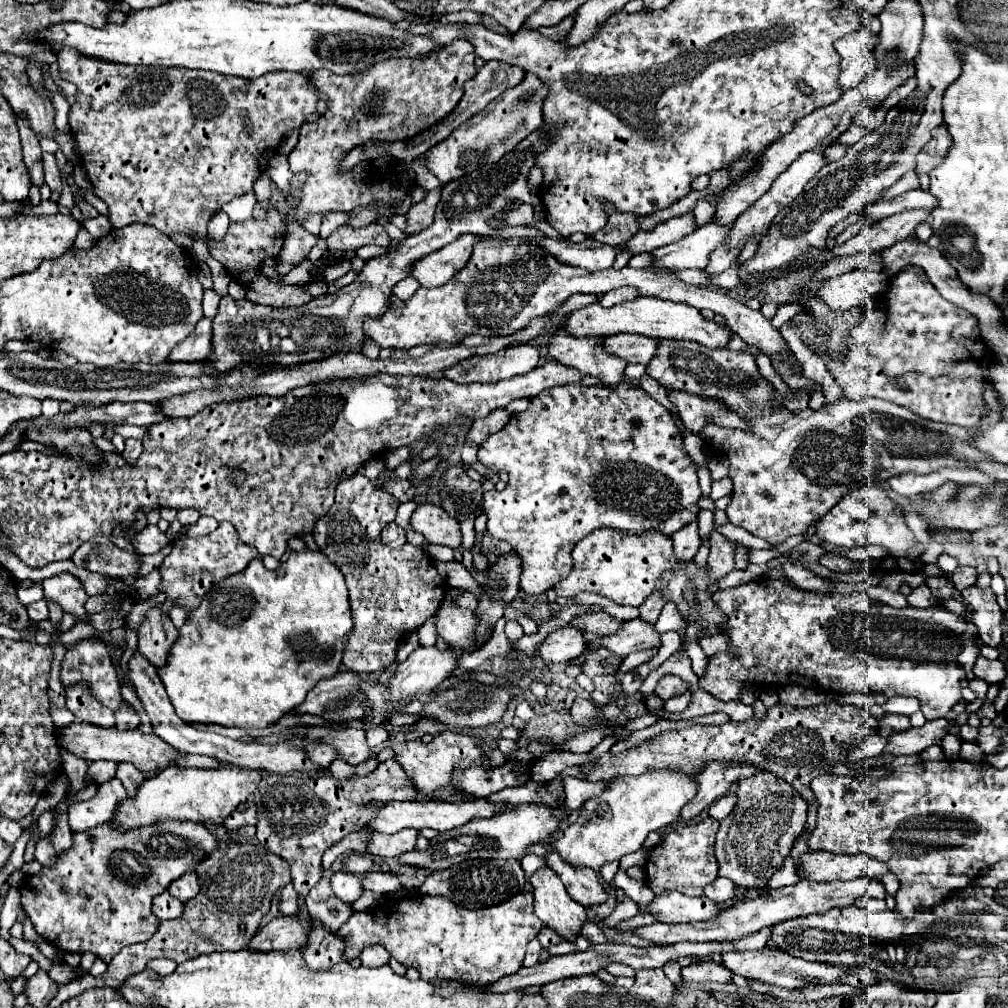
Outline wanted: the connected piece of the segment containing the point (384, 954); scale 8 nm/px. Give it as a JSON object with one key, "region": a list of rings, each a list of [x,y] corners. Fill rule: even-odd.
{"region":[[[374,943],[370,947],[364,947],[364,951],[360,953],[360,961],[362,965],[366,967],[380,967],[380,965],[386,965],[390,959],[388,951],[384,949],[382,943]]]}

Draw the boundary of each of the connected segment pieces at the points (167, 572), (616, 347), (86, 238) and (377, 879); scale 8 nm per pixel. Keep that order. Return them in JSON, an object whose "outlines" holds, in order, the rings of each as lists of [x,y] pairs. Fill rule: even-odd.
{"outlines":[[[[224,521],[214,533],[208,533],[204,537],[178,537],[176,541],[172,541],[172,551],[164,557],[160,565],[162,581],[158,591],[172,599],[176,607],[192,613],[202,603],[212,585],[218,585],[226,577],[244,571],[252,559],[256,559],[256,549],[244,545],[234,525]]],[[[616,333],[604,337],[600,347],[606,353],[624,359],[626,363],[648,363],[656,353],[656,339],[632,333]]],[[[82,226],[82,229],[79,231],[78,235],[76,236],[76,239],[74,241],[74,247],[77,249],[90,249],[96,244],[96,239],[94,239],[88,231],[86,231],[86,228]]],[[[368,871],[362,877],[362,885],[364,885],[364,889],[370,889],[370,891],[382,893],[382,895],[396,893],[402,887],[400,877],[390,871],[386,871],[386,873],[384,871]]]]}

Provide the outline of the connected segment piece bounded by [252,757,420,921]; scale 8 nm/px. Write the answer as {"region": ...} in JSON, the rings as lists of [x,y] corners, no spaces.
{"region":[[[396,759],[382,761],[376,771],[356,781],[334,779],[334,777],[294,777],[294,775],[264,775],[256,795],[252,797],[258,805],[258,841],[264,843],[272,853],[286,859],[292,867],[292,885],[298,893],[298,913],[300,921],[308,919],[304,897],[322,877],[322,853],[344,839],[348,833],[366,827],[368,815],[360,815],[360,803],[364,799],[376,801],[414,801],[420,799],[408,781],[404,769]]]}

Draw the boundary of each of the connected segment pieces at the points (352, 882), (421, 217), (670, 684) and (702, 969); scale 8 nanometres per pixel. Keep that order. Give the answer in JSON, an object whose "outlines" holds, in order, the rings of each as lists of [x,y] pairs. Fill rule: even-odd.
{"outlines":[[[[336,871],[332,877],[330,877],[330,883],[332,883],[332,889],[336,893],[338,899],[342,899],[344,903],[354,903],[360,895],[362,895],[362,885],[360,885],[360,879],[352,873],[346,873],[346,871]]],[[[440,189],[430,191],[430,193],[426,193],[426,197],[420,203],[416,203],[406,213],[406,223],[408,223],[408,227],[404,229],[406,235],[414,235],[414,233],[418,233],[418,231],[422,231],[422,229],[432,225],[438,201],[440,201]]],[[[664,675],[664,677],[658,681],[656,695],[658,695],[662,701],[668,701],[668,699],[672,699],[672,697],[682,695],[686,689],[688,689],[688,683],[682,681],[680,677],[676,677],[676,675]]],[[[700,961],[682,967],[682,977],[686,983],[718,982],[729,983],[732,972],[723,965],[716,965],[714,961]]]]}

